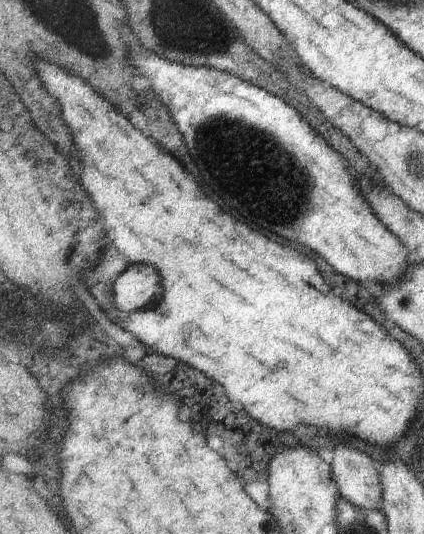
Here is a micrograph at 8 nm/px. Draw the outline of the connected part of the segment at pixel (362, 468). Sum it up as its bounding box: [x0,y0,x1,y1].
[331,447,383,511]

